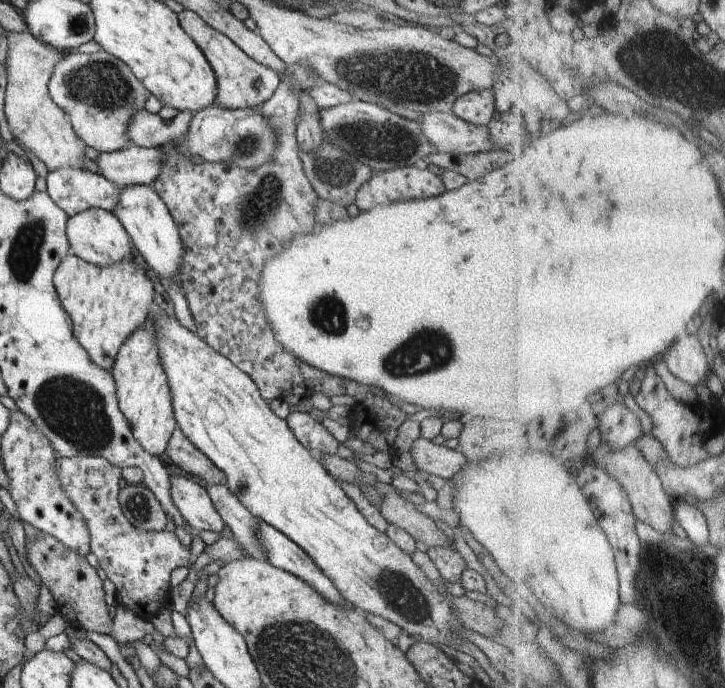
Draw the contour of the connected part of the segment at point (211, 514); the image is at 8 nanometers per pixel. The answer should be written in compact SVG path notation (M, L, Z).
M184 476L170 477L170 500L174 502L176 510L182 514L189 526L197 532L213 530L222 532L224 523L218 514L208 491Z

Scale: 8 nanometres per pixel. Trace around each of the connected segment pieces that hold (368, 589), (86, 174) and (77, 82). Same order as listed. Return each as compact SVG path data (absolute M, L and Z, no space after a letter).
M153 308L146 320L154 324L154 338L160 354L162 368L166 372L172 408L177 427L184 436L210 458L218 470L227 478L230 492L259 520L283 532L294 544L297 544L334 582L342 598L352 604L357 611L372 616L382 616L396 624L408 634L419 635L422 640L448 646L448 640L454 644L466 642L458 630L462 626L457 612L450 601L450 594L431 582L420 570L409 554L403 552L384 532L370 525L331 474L326 472L322 463L310 455L290 432L286 419L278 417L258 392L256 384L241 368L229 358L212 350L206 342L200 340L184 328L176 318Z
M58 168L48 172L46 176L48 196L60 207L69 217L92 208L100 208L114 213L118 206L118 192L120 187L106 180L104 176L82 168Z
M102 49L92 54L66 52L54 66L48 90L54 104L68 116L76 136L100 153L116 152L132 143L126 128L151 95L122 60Z

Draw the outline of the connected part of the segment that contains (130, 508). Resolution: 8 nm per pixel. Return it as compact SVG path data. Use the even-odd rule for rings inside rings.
M123 484L119 492L122 514L136 528L145 531L166 531L169 516L152 491L144 484Z

